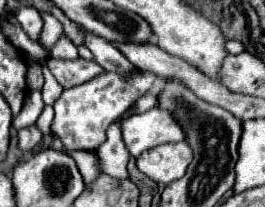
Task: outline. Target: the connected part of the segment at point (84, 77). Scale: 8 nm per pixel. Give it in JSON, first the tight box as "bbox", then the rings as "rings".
{"bbox":[47,58,103,88],"rings":[[[49,58],[47,60],[47,68],[51,70],[51,74],[55,76],[55,80],[63,86],[63,88],[71,88],[77,84],[83,84],[91,78],[95,78],[103,68],[97,62],[91,60],[55,60]]]}

